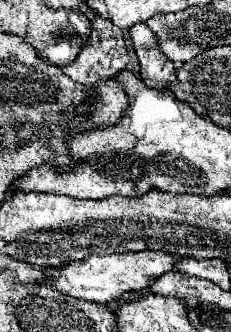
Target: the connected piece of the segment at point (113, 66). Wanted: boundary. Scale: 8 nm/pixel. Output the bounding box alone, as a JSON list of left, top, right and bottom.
[62,17,128,87]

